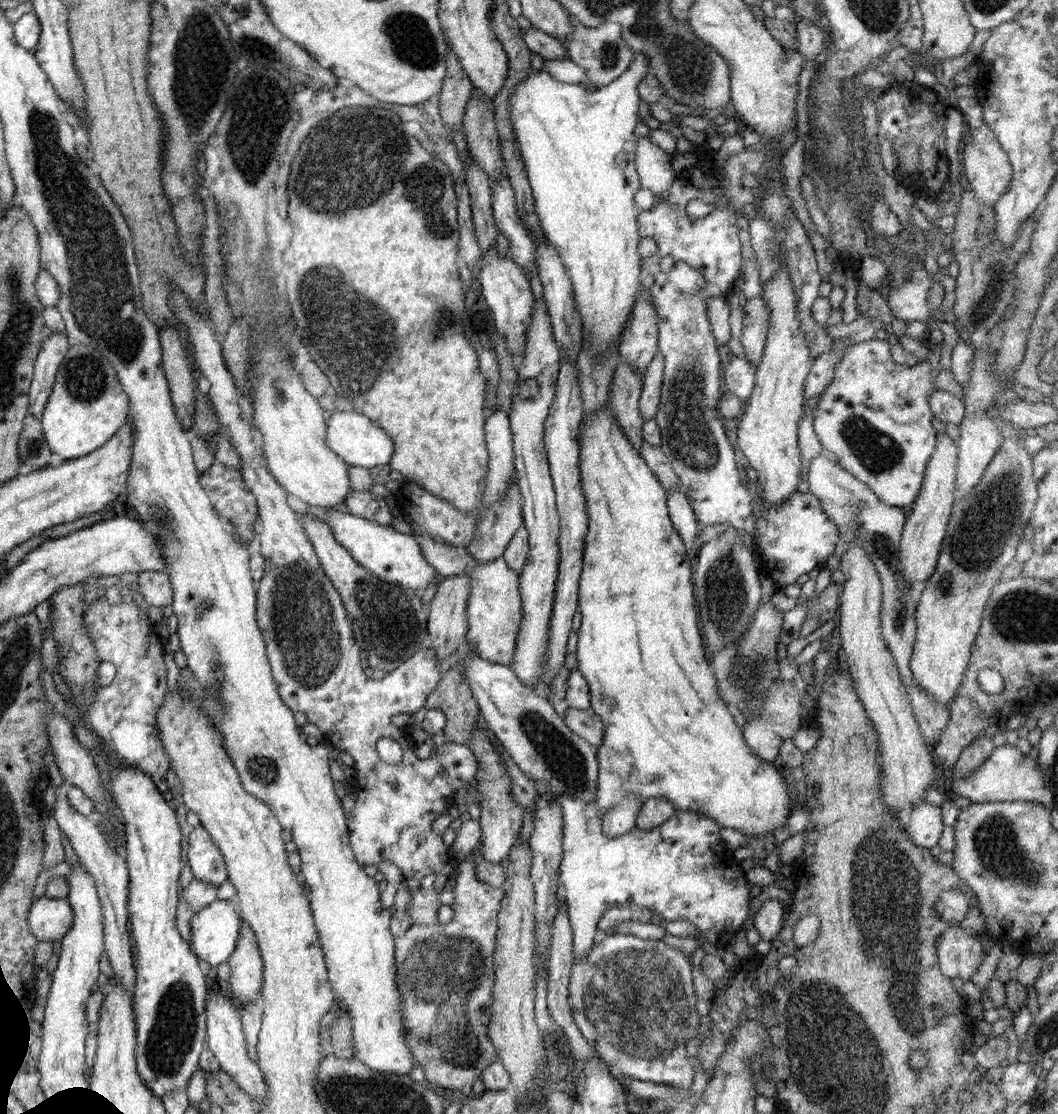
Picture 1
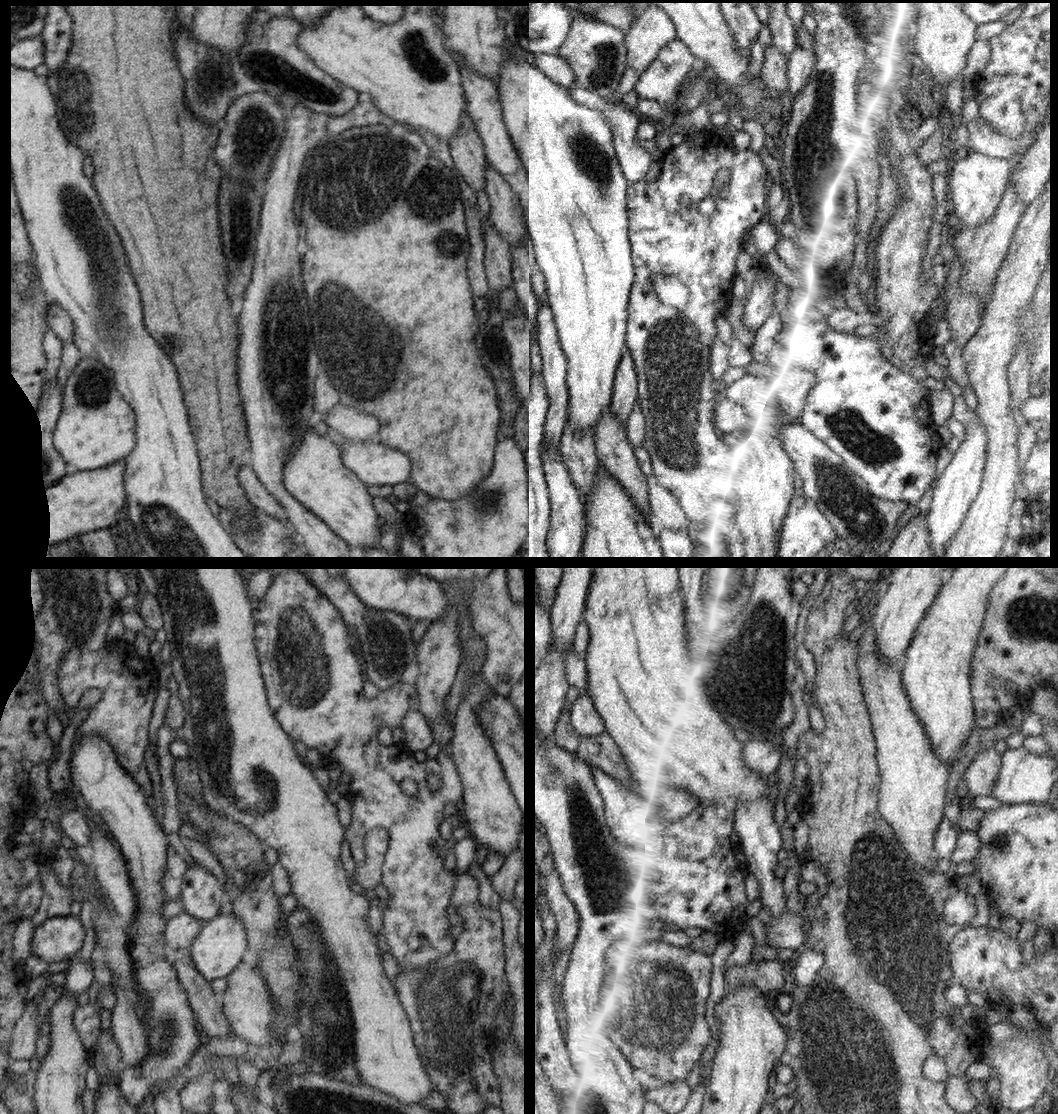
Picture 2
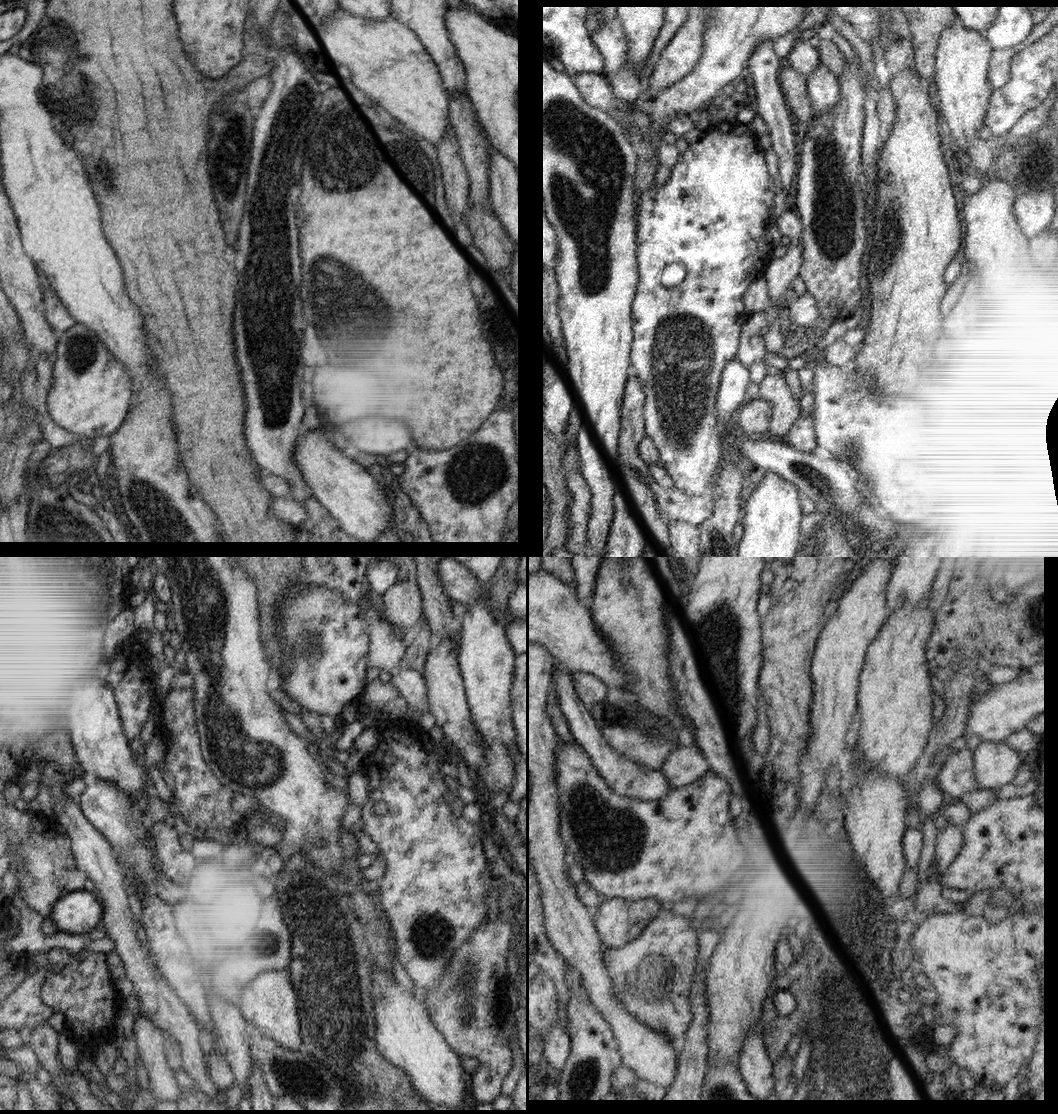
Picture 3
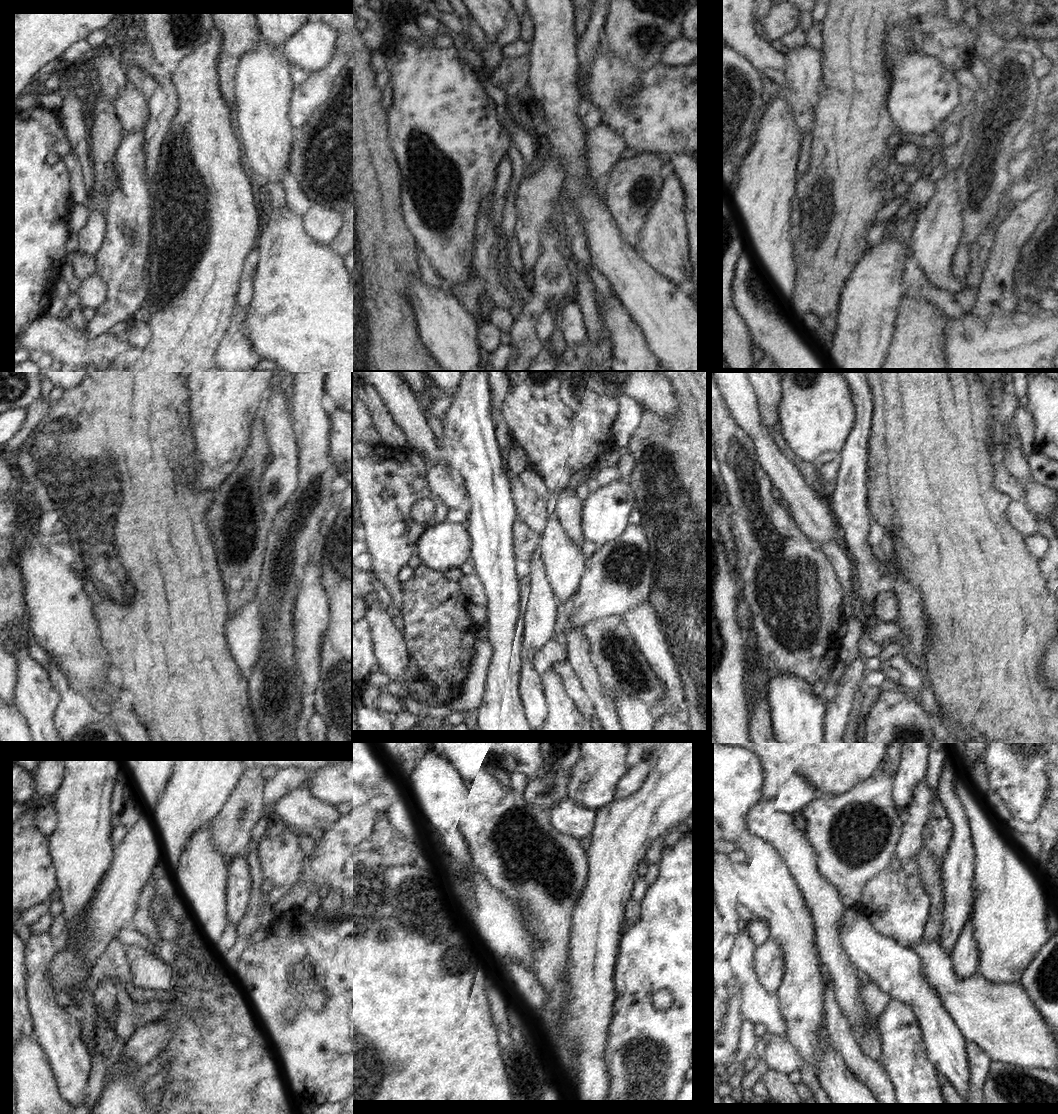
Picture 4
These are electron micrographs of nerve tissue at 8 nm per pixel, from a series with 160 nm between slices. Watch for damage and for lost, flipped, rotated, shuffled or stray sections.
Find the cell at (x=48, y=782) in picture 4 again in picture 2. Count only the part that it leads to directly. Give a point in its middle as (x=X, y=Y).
(x=764, y=758)

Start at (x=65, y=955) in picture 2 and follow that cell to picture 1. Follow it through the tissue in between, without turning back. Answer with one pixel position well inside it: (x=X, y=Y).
(x=51, y=919)

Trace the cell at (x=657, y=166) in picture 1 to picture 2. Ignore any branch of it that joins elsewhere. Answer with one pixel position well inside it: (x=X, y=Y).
(x=635, y=162)

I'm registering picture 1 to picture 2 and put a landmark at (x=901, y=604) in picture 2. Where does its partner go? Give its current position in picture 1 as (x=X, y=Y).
(x=893, y=602)

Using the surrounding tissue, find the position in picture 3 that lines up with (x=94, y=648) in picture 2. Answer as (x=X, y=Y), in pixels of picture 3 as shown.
(x=101, y=622)

